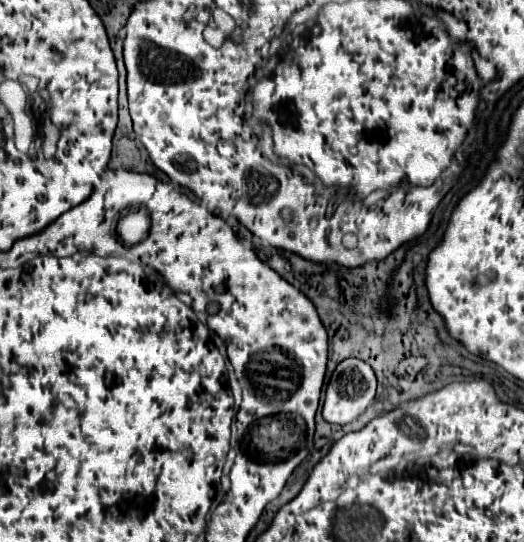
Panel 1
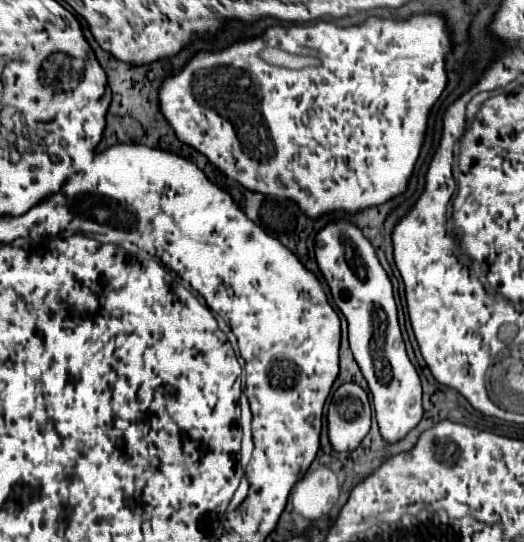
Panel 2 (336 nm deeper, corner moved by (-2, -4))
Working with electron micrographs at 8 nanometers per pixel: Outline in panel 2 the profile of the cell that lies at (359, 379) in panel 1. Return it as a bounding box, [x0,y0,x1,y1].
[328,384,370,452]

